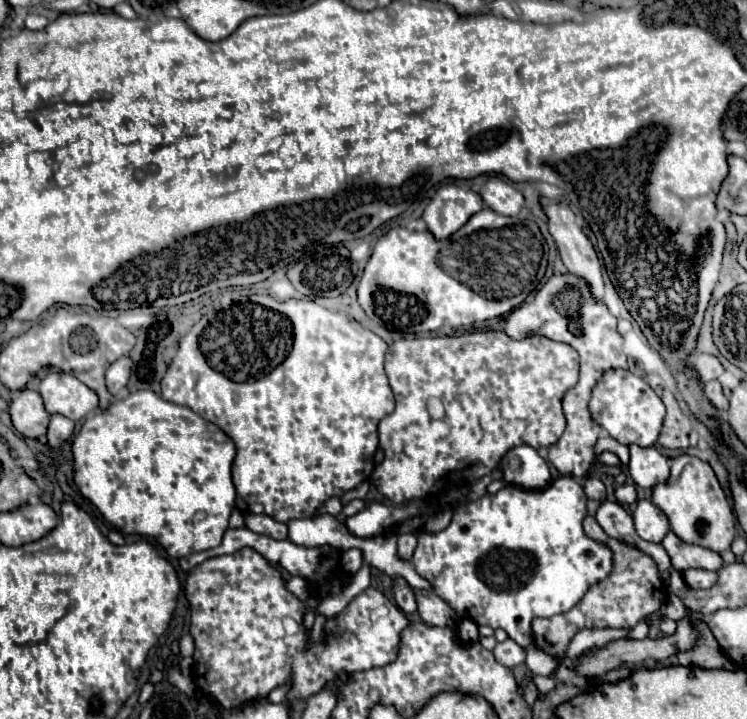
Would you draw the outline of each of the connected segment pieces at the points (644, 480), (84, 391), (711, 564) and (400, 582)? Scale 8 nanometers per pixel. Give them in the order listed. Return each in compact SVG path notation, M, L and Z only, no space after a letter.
M630 445L630 477L638 487L654 487L664 483L670 475L668 459L656 447Z
M48 373L42 379L38 391L44 397L44 405L46 405L48 413L60 413L72 421L78 421L78 419L86 417L90 411L98 409L98 395L70 373Z
M668 531L668 535L662 539L662 545L664 545L666 553L670 555L672 567L678 571L684 571L690 567L716 571L722 567L722 559L718 553L714 553L706 547L700 547L700 545L684 543L672 531Z
M394 577L394 599L398 603L398 607L404 613L414 613L416 611L416 597L414 597L414 589L408 585L408 581L404 577Z

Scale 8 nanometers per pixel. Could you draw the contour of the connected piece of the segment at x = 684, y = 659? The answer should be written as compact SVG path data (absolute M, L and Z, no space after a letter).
M696 621L700 631L700 641L692 651L680 653L678 663L684 667L700 667L700 669L722 669L726 663L726 655L716 643L712 631L704 621Z

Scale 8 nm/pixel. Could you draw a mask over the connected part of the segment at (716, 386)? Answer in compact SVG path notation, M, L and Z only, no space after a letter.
M714 379L714 381L708 381L708 383L704 385L704 393L706 393L706 397L712 401L714 407L718 407L718 409L728 409L728 399L724 397L722 387L720 387L720 383L718 383L716 379Z

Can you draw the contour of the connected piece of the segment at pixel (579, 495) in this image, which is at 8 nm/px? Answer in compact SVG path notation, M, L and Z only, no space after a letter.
M558 477L542 491L504 487L494 495L456 507L450 525L440 533L420 533L412 565L420 577L430 581L432 591L440 595L458 615L468 615L478 625L504 629L520 647L530 645L530 621L534 617L552 617L570 611L584 593L608 577L614 557L608 545L586 537L582 519L586 517L584 489L570 477Z

